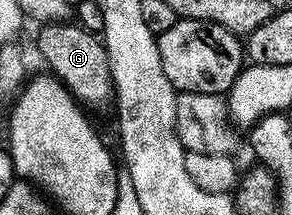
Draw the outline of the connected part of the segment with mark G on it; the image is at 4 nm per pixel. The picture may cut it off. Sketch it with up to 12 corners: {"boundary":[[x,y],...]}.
{"boundary":[[79,23],[36,37],[51,76],[81,106],[113,100],[108,53]]}

